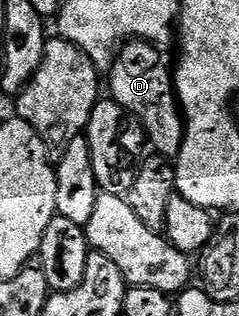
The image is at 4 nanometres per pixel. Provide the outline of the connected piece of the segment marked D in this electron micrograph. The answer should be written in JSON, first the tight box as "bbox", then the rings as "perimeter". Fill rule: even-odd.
{"bbox":[106,40,184,160],"perimeter":[[[143,40],[125,42],[116,52],[111,70],[106,74],[106,90],[111,101],[133,114],[144,125],[146,142],[161,158],[175,160],[179,156],[184,138],[184,111],[176,97],[174,66],[160,58],[155,45]]]}

